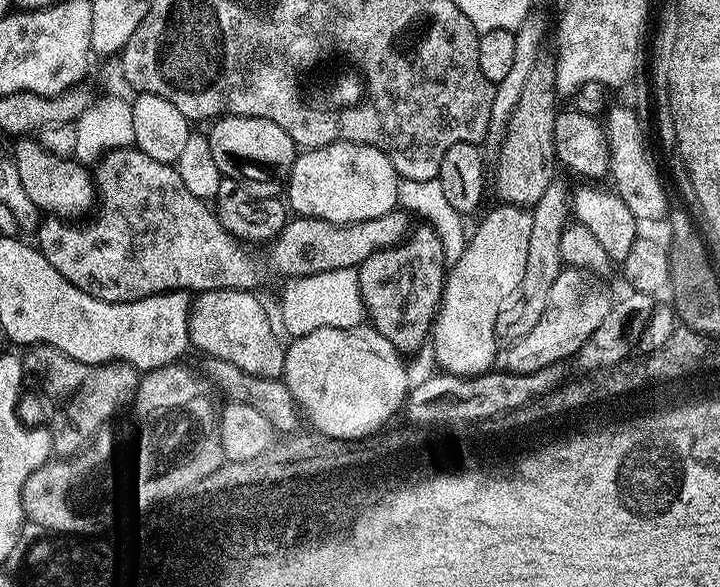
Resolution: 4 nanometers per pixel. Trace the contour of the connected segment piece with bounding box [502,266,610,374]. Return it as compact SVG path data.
M564 266L558 278L554 278L554 286L550 286L550 294L546 294L546 306L539 309L538 322L532 324L530 334L526 338L515 340L507 345L502 356L503 367L518 374L532 374L536 370L567 361L567 356L575 357L579 350L591 339L595 330L606 316L610 299L600 288L591 284L589 273L583 268Z

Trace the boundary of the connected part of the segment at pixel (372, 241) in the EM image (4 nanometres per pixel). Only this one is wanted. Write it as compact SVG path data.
M395 208L378 218L364 219L352 224L336 224L313 216L295 217L285 223L283 230L273 239L270 264L286 278L312 276L332 269L359 267L372 253L396 247L409 235L411 215Z

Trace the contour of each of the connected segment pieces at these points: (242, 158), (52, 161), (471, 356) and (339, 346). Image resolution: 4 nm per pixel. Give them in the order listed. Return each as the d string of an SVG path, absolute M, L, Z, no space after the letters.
M222 116L212 126L206 135L221 177L239 180L248 186L269 184L272 188L279 184L281 187L287 181L298 155L298 145L278 122L253 116Z
M32 138L17 139L15 144L14 159L18 178L22 178L22 190L26 190L30 202L34 202L34 206L38 206L41 213L65 222L76 222L79 221L79 216L93 211L98 193L93 173L85 165L75 158L50 154Z
M497 203L496 208L492 208L484 217L480 220L480 225L467 237L467 244L462 250L459 256L455 257L454 263L456 264L447 269L444 277L444 293L440 299L440 309L436 311L436 319L432 322L432 331L430 333L430 348L432 344L431 355L434 357L435 363L439 365L445 373L454 376L472 377L482 375L485 372L493 371L495 362L498 360L498 352L496 356L496 348L498 349L498 341L496 339L496 329L502 320L502 309L505 307L506 298L511 298L516 295L518 289L520 289L520 283L522 282L522 274L526 272L526 254L529 251L529 237L530 237L530 226L531 226L531 211L523 208L515 208L513 204L501 204Z
M371 326L358 328L319 328L305 336L295 337L284 354L284 385L315 431L336 439L364 439L379 433L396 411L405 407L410 383L405 357L394 345Z

